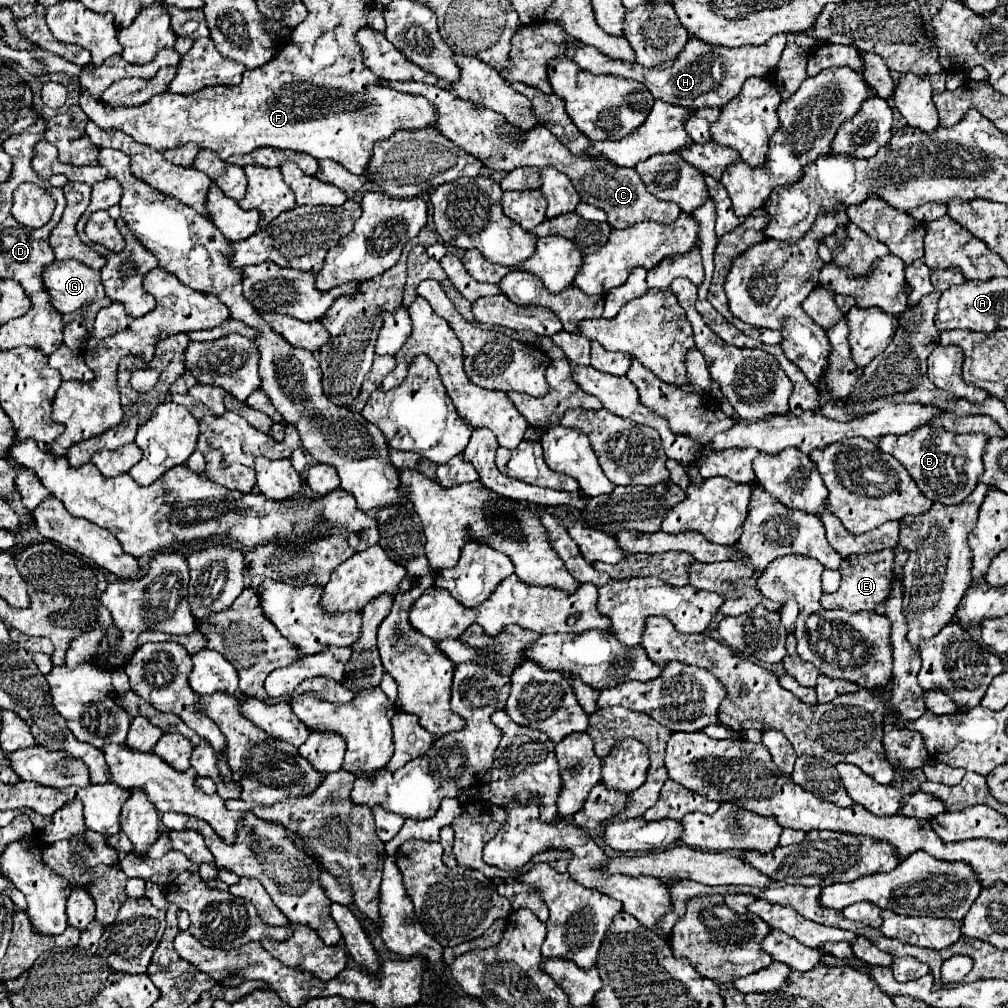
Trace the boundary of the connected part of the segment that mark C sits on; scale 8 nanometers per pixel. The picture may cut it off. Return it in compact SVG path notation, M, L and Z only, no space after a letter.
M379 80L379 82L397 92L407 92L413 96L427 98L437 110L435 128L445 138L453 140L457 146L465 148L469 154L477 156L485 166L497 172L509 172L519 166L537 166L537 168L553 166L555 170L567 174L571 184L579 192L581 200L605 210L607 222L611 224L611 228L621 230L621 228L629 228L643 220L655 220L655 222L665 224L665 222L673 222L681 214L677 204L657 200L653 194L649 194L643 180L637 176L633 168L619 168L603 158L579 158L571 154L545 126L535 126L527 132L521 132L519 128L507 124L501 114L489 108L483 108L483 106L477 106L469 100L461 100L453 90L443 90L439 86L429 86L429 84L411 82L411 80L409 82Z

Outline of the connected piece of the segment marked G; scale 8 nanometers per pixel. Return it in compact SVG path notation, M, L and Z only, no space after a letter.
M55 260L43 270L43 286L57 312L69 314L105 298L101 274L79 260Z

